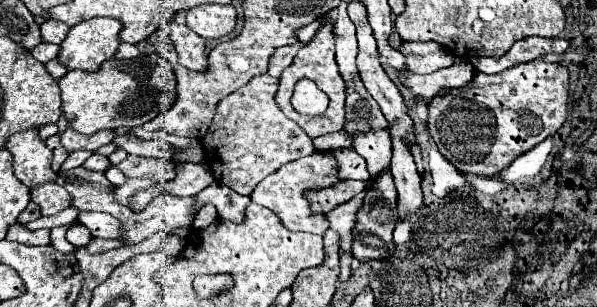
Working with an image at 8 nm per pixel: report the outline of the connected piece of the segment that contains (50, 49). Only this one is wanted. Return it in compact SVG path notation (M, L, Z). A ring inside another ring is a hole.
M41 42L39 46L35 46L31 50L33 57L44 64L53 60L57 56L57 52L59 52L59 46L57 44L45 44L45 42Z

